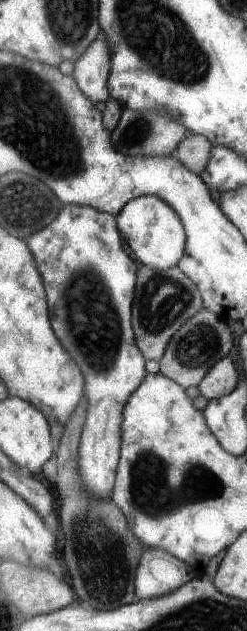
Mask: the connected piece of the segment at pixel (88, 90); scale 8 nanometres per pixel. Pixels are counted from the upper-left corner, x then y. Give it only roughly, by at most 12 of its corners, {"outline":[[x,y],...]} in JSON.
{"outline":[[100,34],[73,77],[92,102],[107,101],[110,50]]}

